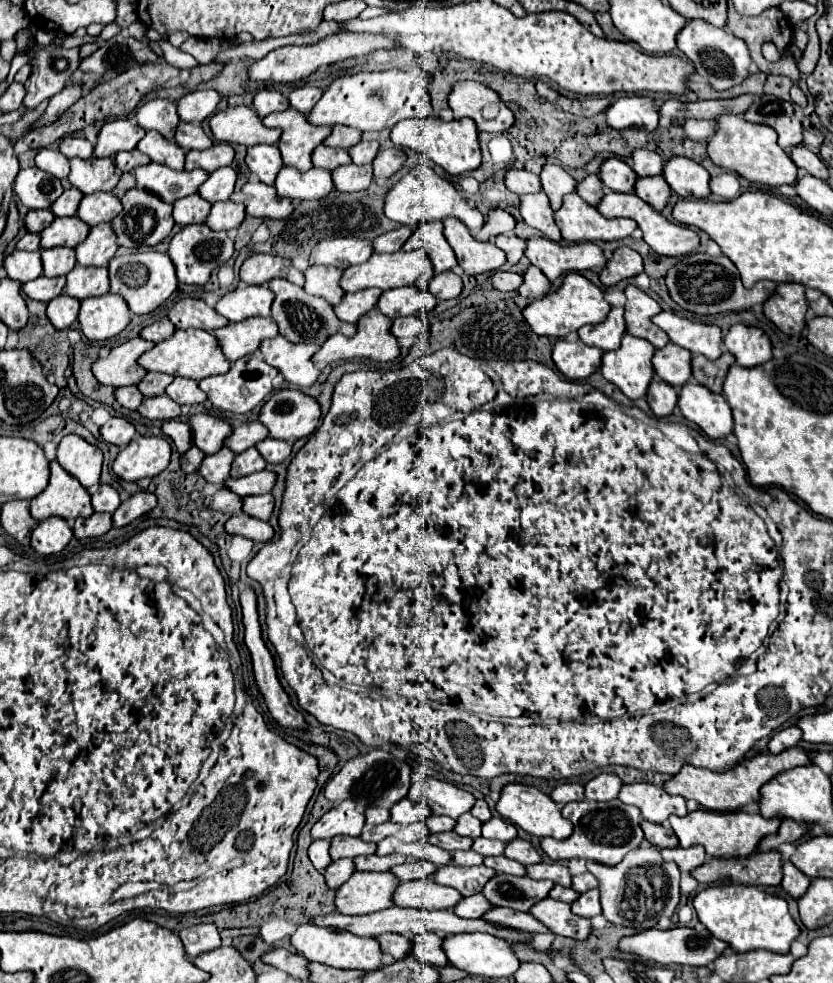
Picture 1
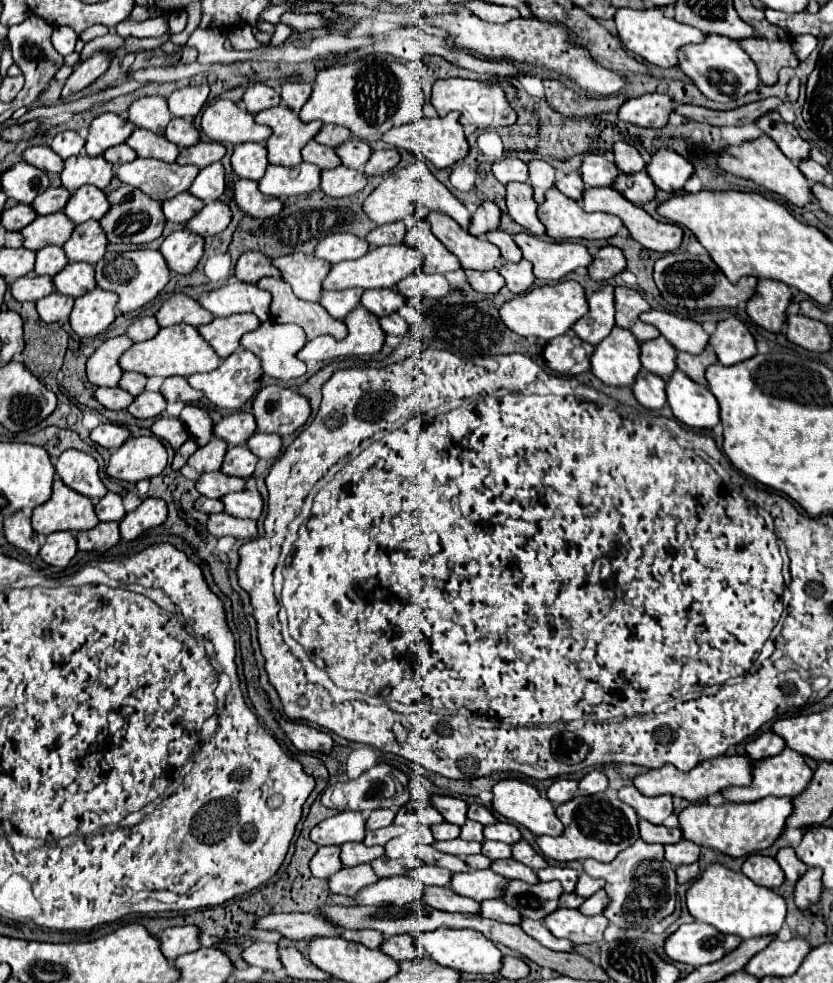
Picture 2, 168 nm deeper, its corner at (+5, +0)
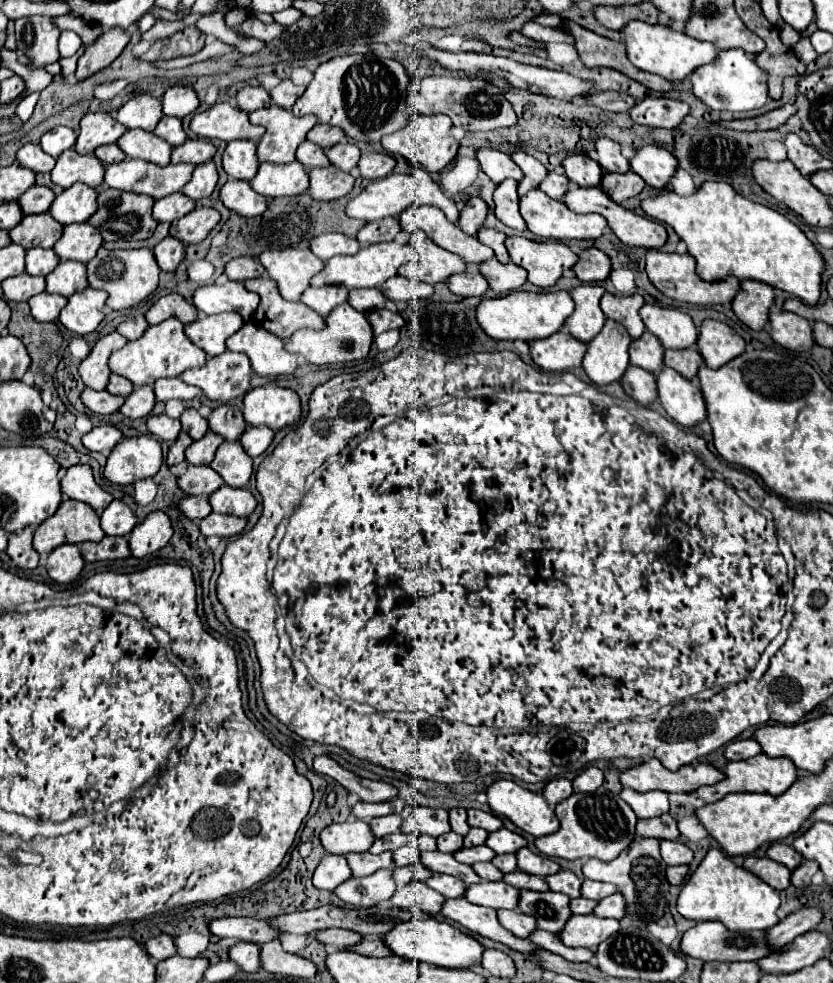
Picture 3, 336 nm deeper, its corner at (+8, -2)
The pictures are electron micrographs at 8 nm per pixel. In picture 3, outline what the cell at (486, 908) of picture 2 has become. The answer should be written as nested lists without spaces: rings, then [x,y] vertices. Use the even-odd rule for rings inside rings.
[[[520,909],[498,911],[498,919],[502,927],[512,931],[516,937],[528,937],[532,931],[536,931],[536,919],[532,919],[530,915],[524,915]]]

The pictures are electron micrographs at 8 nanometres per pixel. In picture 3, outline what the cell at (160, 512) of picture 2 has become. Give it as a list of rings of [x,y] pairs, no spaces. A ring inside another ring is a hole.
[[[162,511],[150,513],[130,535],[130,551],[134,557],[144,559],[164,549],[172,537],[170,519]]]

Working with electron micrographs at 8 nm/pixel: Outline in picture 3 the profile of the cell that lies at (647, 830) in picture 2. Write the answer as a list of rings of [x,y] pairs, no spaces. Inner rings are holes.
[[[670,815],[638,821],[636,833],[640,837],[654,837],[654,839],[678,839],[680,837],[676,821]]]

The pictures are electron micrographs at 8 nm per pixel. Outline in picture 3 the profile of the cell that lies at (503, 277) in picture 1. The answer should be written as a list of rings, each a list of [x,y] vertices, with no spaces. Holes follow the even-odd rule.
[[[468,269],[464,273],[448,277],[448,289],[460,297],[480,297],[488,291],[488,281],[476,269]]]

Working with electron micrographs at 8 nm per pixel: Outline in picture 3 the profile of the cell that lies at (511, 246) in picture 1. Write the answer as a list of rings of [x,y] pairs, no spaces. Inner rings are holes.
[[[482,227],[482,229],[476,233],[476,237],[480,239],[480,243],[488,245],[488,247],[494,251],[494,255],[496,255],[496,259],[498,259],[500,263],[508,263],[508,261],[510,261],[510,255],[508,255],[508,251],[506,251],[506,247],[504,247],[504,239],[506,239],[504,233],[500,233],[500,231],[496,231],[496,229],[484,229],[484,227]]]

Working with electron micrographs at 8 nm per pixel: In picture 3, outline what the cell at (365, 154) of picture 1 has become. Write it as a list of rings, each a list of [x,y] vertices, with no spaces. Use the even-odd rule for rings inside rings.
[[[342,141],[342,143],[336,143],[334,147],[326,149],[326,155],[334,167],[338,167],[342,171],[352,171],[360,159],[360,149],[354,143]]]

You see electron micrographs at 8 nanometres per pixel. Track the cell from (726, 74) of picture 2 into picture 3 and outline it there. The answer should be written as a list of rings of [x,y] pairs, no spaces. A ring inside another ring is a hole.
[[[740,49],[732,51],[720,51],[716,63],[708,67],[700,67],[700,71],[694,71],[690,75],[690,81],[694,85],[694,95],[716,111],[750,111],[758,109],[768,99],[768,75],[764,69],[760,69],[752,55]]]

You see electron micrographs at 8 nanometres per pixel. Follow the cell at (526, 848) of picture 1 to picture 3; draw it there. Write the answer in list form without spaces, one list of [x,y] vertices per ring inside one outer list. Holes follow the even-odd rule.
[[[528,847],[520,849],[516,853],[516,857],[518,857],[518,869],[524,871],[524,873],[530,873],[530,875],[546,877],[546,875],[552,875],[552,873],[560,871],[560,865],[554,859],[544,857],[544,855],[536,855]]]

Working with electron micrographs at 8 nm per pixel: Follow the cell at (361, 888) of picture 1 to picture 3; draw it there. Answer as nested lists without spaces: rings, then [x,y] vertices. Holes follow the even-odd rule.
[[[408,883],[406,887],[398,887],[396,895],[392,895],[390,905],[398,909],[418,907],[422,913],[438,915],[444,905],[444,897],[438,891],[432,891],[426,883]]]

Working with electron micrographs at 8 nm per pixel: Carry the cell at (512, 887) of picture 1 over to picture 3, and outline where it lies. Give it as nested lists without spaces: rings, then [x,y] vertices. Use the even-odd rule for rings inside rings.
[[[522,891],[518,909],[522,913],[536,917],[538,929],[544,929],[556,935],[564,929],[564,925],[572,917],[570,897],[556,891],[546,891],[546,893]]]

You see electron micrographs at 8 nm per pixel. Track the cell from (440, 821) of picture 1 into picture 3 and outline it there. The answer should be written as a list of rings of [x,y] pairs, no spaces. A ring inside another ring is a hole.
[[[450,831],[450,833],[438,837],[438,851],[442,851],[442,853],[450,853],[450,855],[452,855],[452,853],[460,851],[462,847],[464,847],[462,837],[456,835],[454,831]]]

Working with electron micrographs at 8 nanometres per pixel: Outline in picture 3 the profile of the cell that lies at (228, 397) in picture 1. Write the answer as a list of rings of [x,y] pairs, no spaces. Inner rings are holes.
[[[224,351],[222,355],[206,359],[204,367],[186,369],[180,379],[200,387],[208,399],[228,403],[248,391],[250,373],[252,367],[244,353]]]

